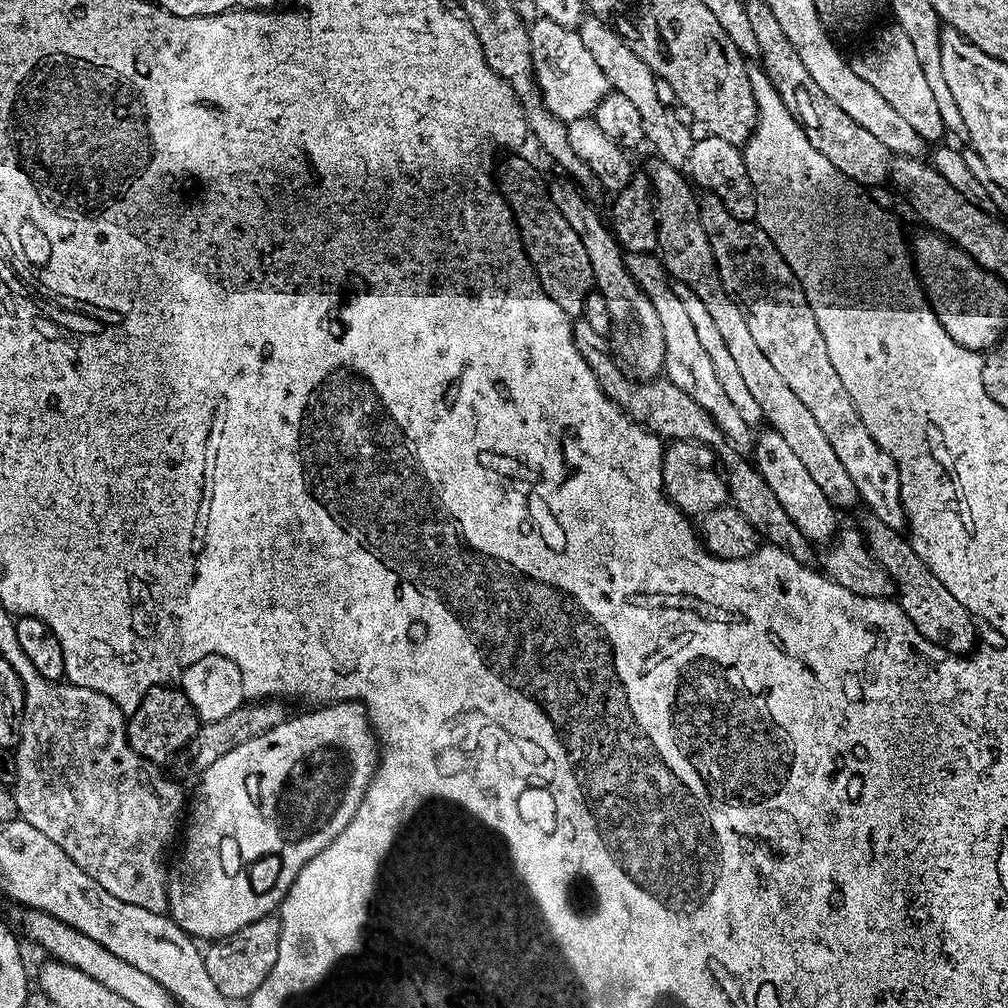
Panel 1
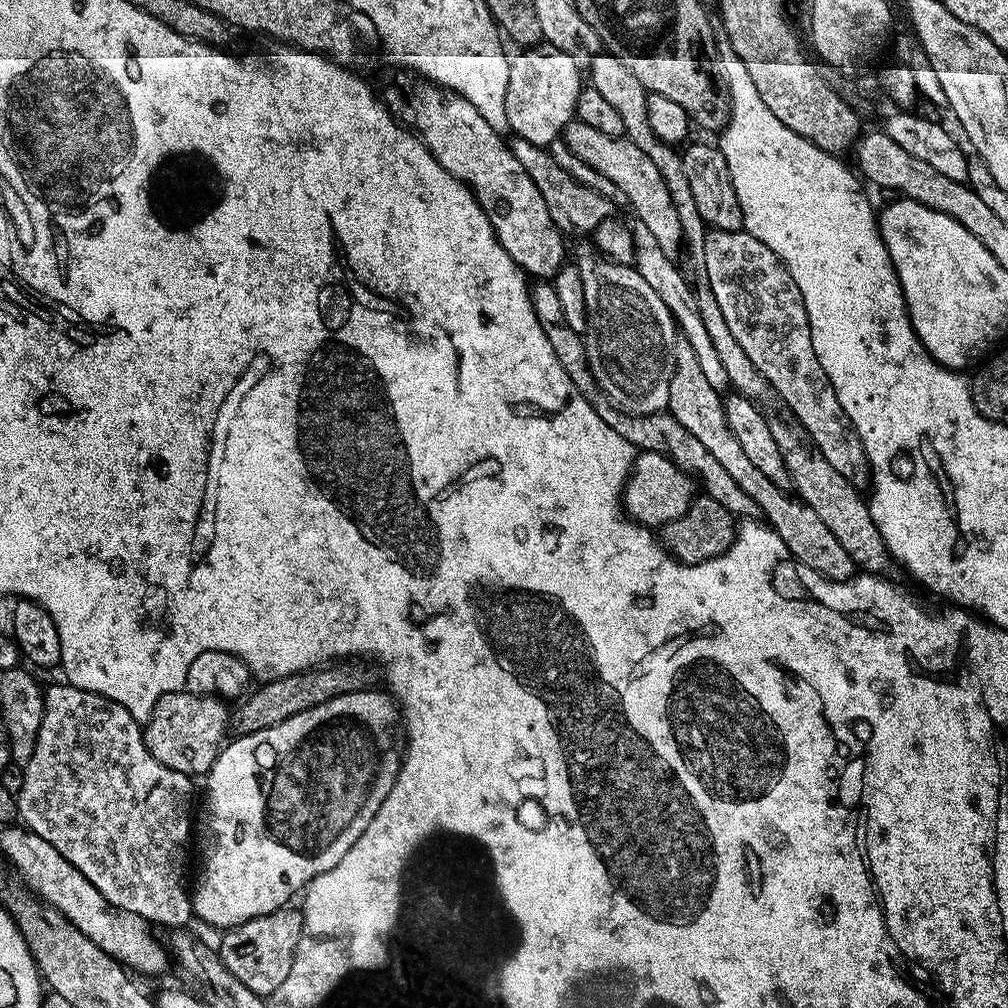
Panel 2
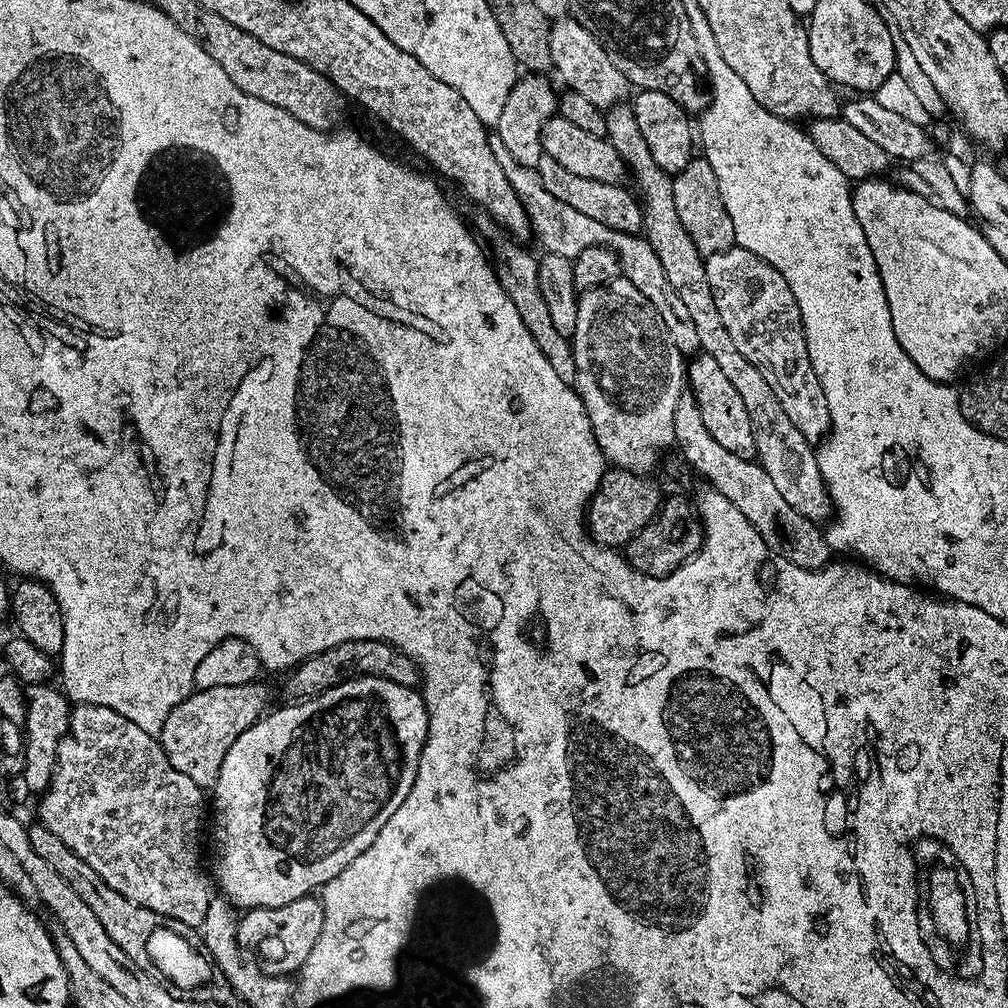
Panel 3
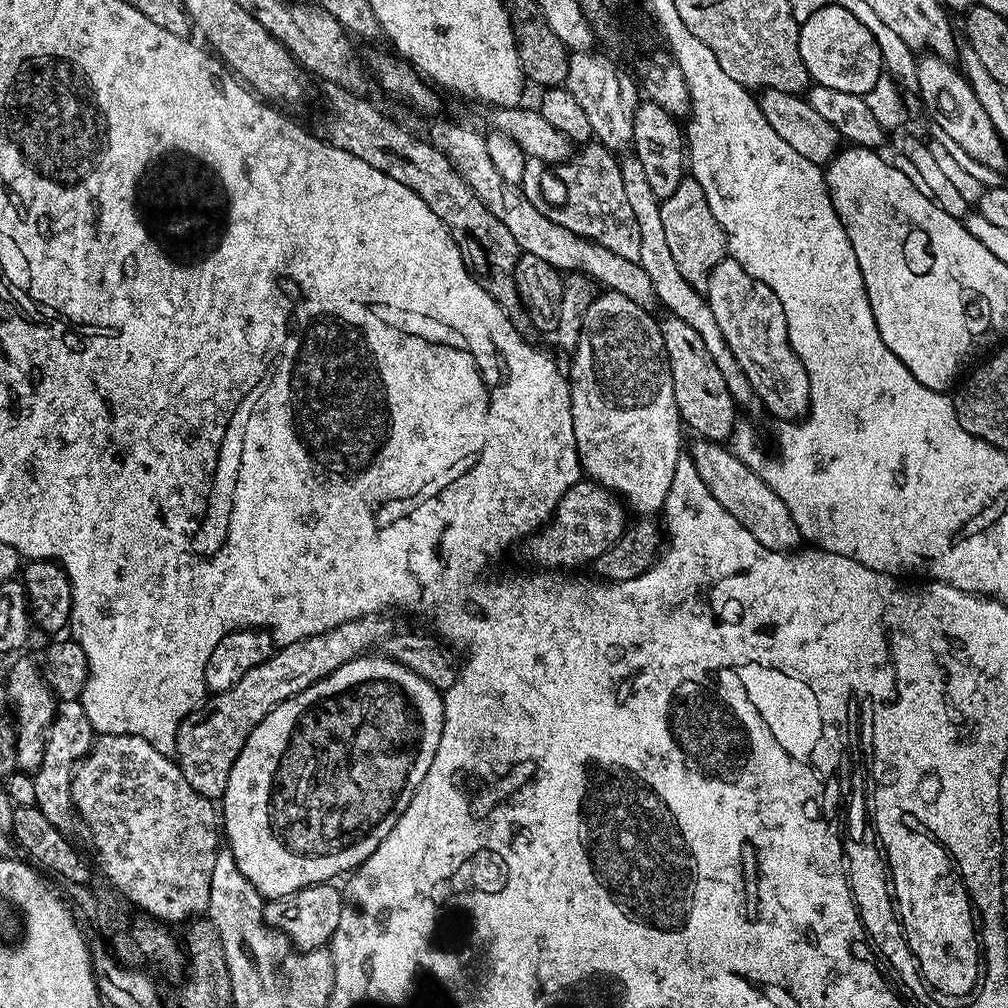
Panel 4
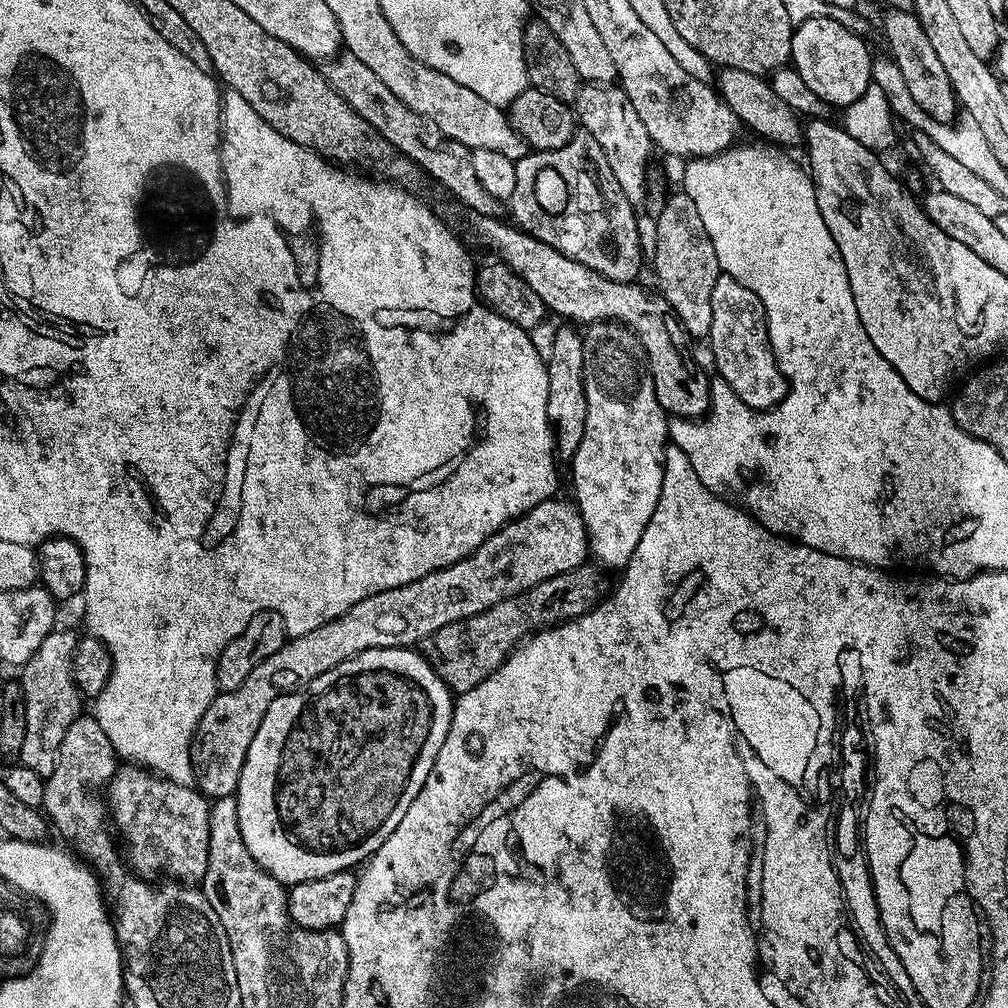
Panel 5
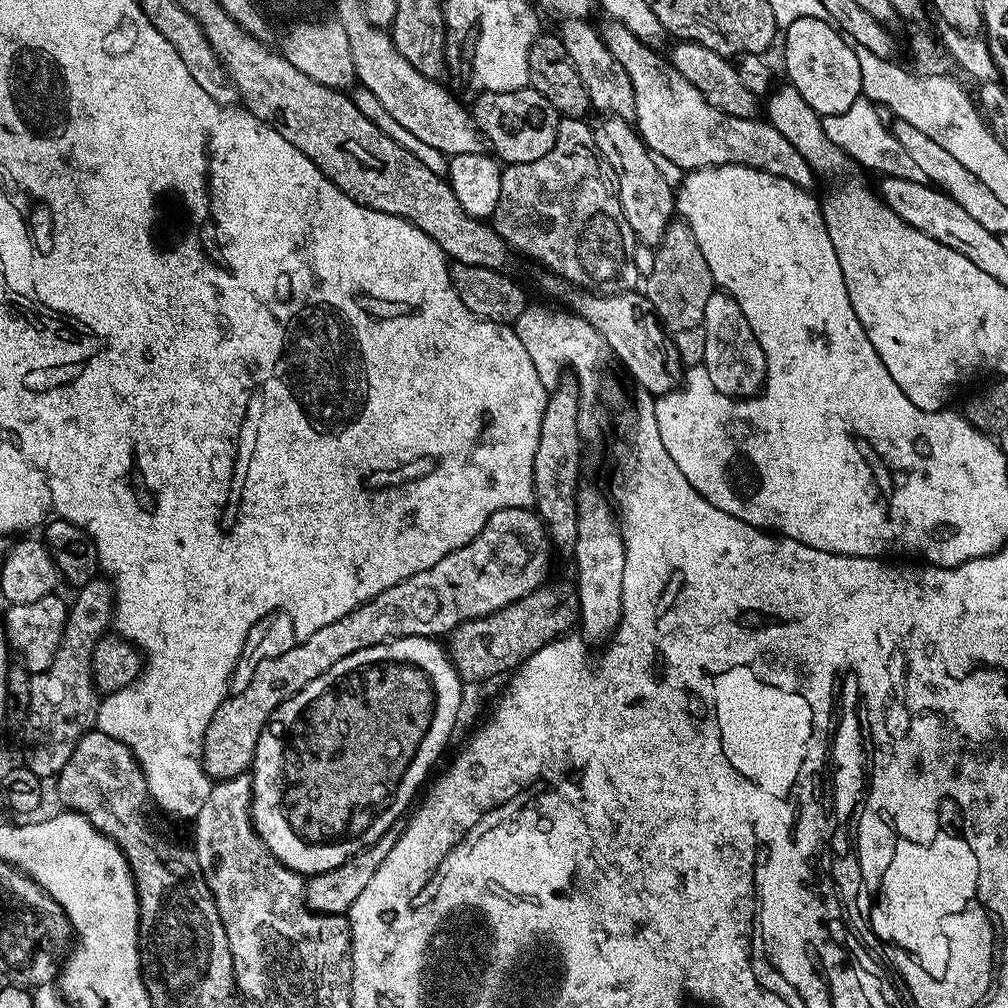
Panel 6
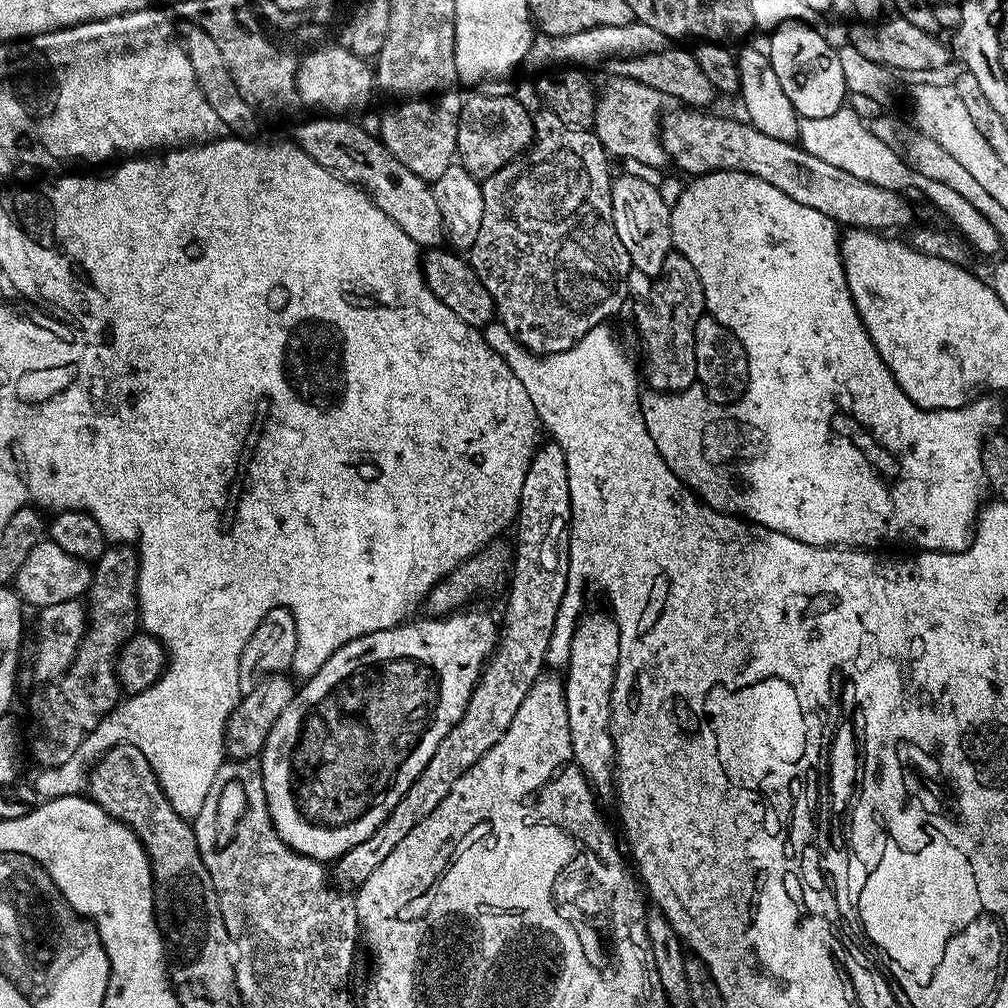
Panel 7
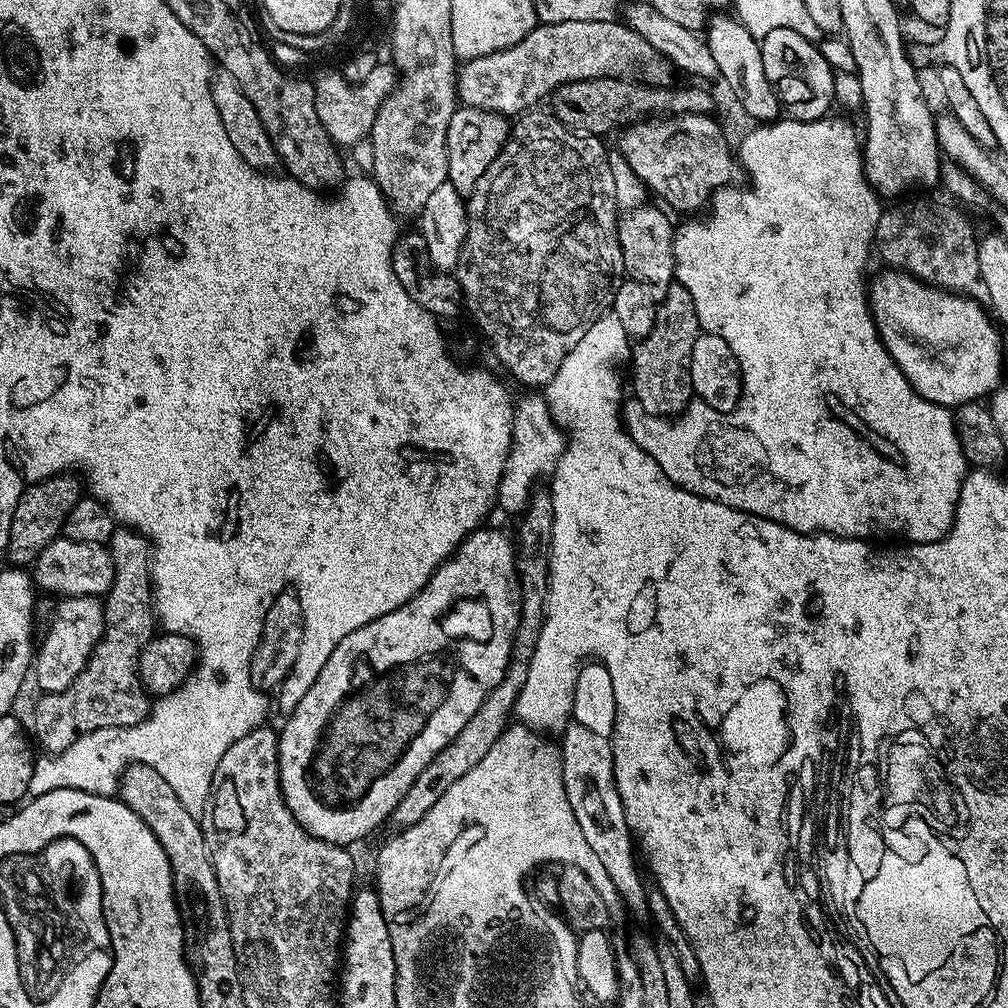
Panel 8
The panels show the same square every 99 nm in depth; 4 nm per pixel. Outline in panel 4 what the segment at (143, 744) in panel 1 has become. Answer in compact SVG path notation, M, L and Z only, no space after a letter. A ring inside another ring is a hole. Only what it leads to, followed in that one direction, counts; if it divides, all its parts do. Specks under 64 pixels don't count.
M387 615L359 616L357 620L344 622L329 632L314 634L305 640L283 645L262 666L254 666L230 690L215 693L212 700L205 699L196 711L180 723L176 735L174 759L179 764L186 782L206 799L219 801L226 794L226 782L230 782L230 770L246 746L246 738L270 714L270 710L297 696L316 680L326 678L338 666L356 660L390 635L394 627ZM372 647L372 648L370 648Z

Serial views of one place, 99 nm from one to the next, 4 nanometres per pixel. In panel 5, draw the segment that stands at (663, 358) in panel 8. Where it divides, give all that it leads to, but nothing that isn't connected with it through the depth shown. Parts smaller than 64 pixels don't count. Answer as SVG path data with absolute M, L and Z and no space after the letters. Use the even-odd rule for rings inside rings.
M676 190L667 197L657 222L657 252L654 259L656 265L656 280L660 283L659 295L664 297L669 309L674 313L675 319L692 336L707 337L712 325L712 291L714 282L720 277L720 263L718 254L714 254L714 246L706 234L706 226L702 226L702 218L698 218L698 206L683 190Z

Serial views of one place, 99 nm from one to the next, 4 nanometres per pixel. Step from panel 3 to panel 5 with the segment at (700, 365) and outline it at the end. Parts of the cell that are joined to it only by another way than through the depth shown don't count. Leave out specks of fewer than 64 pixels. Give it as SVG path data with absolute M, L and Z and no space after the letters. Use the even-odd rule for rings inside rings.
M479 214L471 218L473 238L482 247L489 248L499 263L505 264L510 271L518 274L518 278L522 278L522 282L526 282L538 294L538 298L542 298L549 313L557 312L568 319L565 321L575 322L580 326L611 320L632 329L632 335L640 341L640 347L646 357L648 372L654 382L654 394L658 394L658 402L664 407L665 413L676 418L700 418L709 411L712 403L709 377L696 372L695 366L688 364L687 358L680 353L676 336L672 333L674 320L663 296L655 291L647 292L640 282L614 282L582 266L582 262L568 260L566 254L554 250L554 246L534 238L507 219L504 221L496 216Z

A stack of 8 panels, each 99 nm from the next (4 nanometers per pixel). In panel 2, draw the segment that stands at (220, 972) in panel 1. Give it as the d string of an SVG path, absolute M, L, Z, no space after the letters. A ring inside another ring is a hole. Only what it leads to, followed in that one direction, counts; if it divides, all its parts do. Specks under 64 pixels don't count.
M285 906L265 916L247 920L237 928L229 928L218 943L218 951L226 970L242 982L242 986L254 990L254 994L265 998L271 997L282 982L286 982L286 974L290 974L290 966L294 962L294 954L298 950L298 942L304 936L303 911Z

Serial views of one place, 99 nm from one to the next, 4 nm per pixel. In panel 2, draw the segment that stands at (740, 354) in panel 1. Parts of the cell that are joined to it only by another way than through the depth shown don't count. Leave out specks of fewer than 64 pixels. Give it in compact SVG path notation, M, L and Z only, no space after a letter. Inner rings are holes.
M572 119L565 126L562 139L566 148L582 163L594 171L597 177L605 176L622 195L628 199L635 219L642 226L650 229L650 234L662 246L662 254L676 258L681 255L684 235L682 222L678 222L678 210L674 210L674 198L670 198L670 190L666 190L666 180L662 178L657 166L646 154L624 136L611 136L594 130L594 126L586 126L586 122Z

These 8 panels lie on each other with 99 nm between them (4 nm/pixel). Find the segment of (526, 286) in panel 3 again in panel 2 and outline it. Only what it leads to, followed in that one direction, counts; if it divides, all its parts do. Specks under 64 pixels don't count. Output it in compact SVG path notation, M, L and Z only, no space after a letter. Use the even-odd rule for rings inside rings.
M533 283L530 295L534 314L546 334L550 346L554 346L554 354L558 358L558 362L562 362L561 370L567 376L567 381L574 384L577 391L582 394L582 398L586 398L586 402L590 402L590 406L596 411L598 418L602 418L602 422L606 422L606 426L618 430L618 434L622 434L622 438L626 438L626 442L630 442L633 449L669 456L681 470L693 478L698 478L699 487L700 484L704 487L701 489L707 496L714 498L714 502L726 506L726 510L730 510L733 516L737 518L760 516L760 508L754 502L754 498L750 498L750 494L746 494L742 490L742 486L738 486L738 482L734 482L734 478L730 478L727 470L722 470L718 458L714 458L714 454L710 454L710 450L706 450L706 446L702 446L702 442L698 442L698 438L694 438L694 434L690 434L690 430L686 430L686 426L682 426L682 422L678 422L678 418L674 418L671 412L665 410L649 416L631 416L618 410L610 402L610 398L606 398L606 394L598 386L594 374L590 374L590 362L586 362L583 335L570 330L570 322L566 322L566 314L562 314L562 305L558 302L558 294L551 283Z

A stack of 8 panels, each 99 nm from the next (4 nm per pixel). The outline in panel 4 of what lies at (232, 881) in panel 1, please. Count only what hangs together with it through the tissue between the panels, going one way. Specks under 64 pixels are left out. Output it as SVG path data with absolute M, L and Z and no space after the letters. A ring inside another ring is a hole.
M365 654L356 660L338 666L326 678L316 680L309 688L302 690L297 696L291 696L282 702L246 738L246 746L242 746L242 754L238 754L238 762L230 770L230 782L226 782L226 794L222 798L222 832L226 837L227 851L232 853L234 862L242 874L253 884L260 895L268 900L277 900L280 896L294 894L307 888L310 882L332 882L345 872L351 873L363 864L364 859L394 830L394 822L402 818L406 806L410 806L410 798L422 786L422 778L426 778L426 770L430 770L430 762L434 762L434 754L438 750L438 742L442 738L444 725L444 698L441 689L430 686L426 678L418 678L414 670L388 659L383 654Z

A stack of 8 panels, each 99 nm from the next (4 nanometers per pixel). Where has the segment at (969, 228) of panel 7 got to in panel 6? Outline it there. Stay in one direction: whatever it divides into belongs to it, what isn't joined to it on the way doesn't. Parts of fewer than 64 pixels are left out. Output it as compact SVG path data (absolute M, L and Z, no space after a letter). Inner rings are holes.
M859 98L848 110L823 117L823 121L826 138L837 144L844 151L845 156L859 167L861 164L864 168L884 168L882 170L884 176L897 176L906 178L910 182L928 183L925 172L914 163L914 158L910 158L910 154L906 154L902 142L894 138L885 117L877 114L871 100Z

